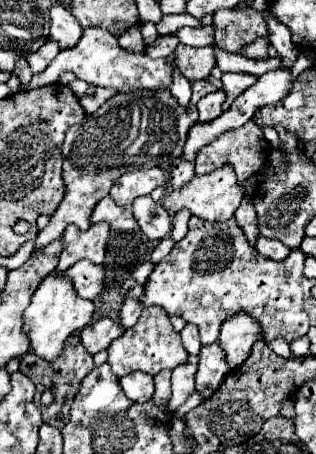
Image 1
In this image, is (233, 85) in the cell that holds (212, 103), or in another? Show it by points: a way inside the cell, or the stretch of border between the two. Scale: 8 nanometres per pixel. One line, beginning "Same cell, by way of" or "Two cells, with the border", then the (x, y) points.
Two cells, with the border (223, 89), (227, 95), (227, 99), (226, 101), (224, 101), (224, 104), (222, 105), (223, 111)

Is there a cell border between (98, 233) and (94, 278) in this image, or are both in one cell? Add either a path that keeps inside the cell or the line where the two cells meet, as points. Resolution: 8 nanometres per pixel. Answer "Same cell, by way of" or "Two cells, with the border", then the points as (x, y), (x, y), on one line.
Two cells, with the border (63, 272), (66, 271), (66, 269), (72, 267), (72, 265), (75, 265), (78, 261), (81, 261), (82, 259), (89, 259), (92, 263), (103, 264)

